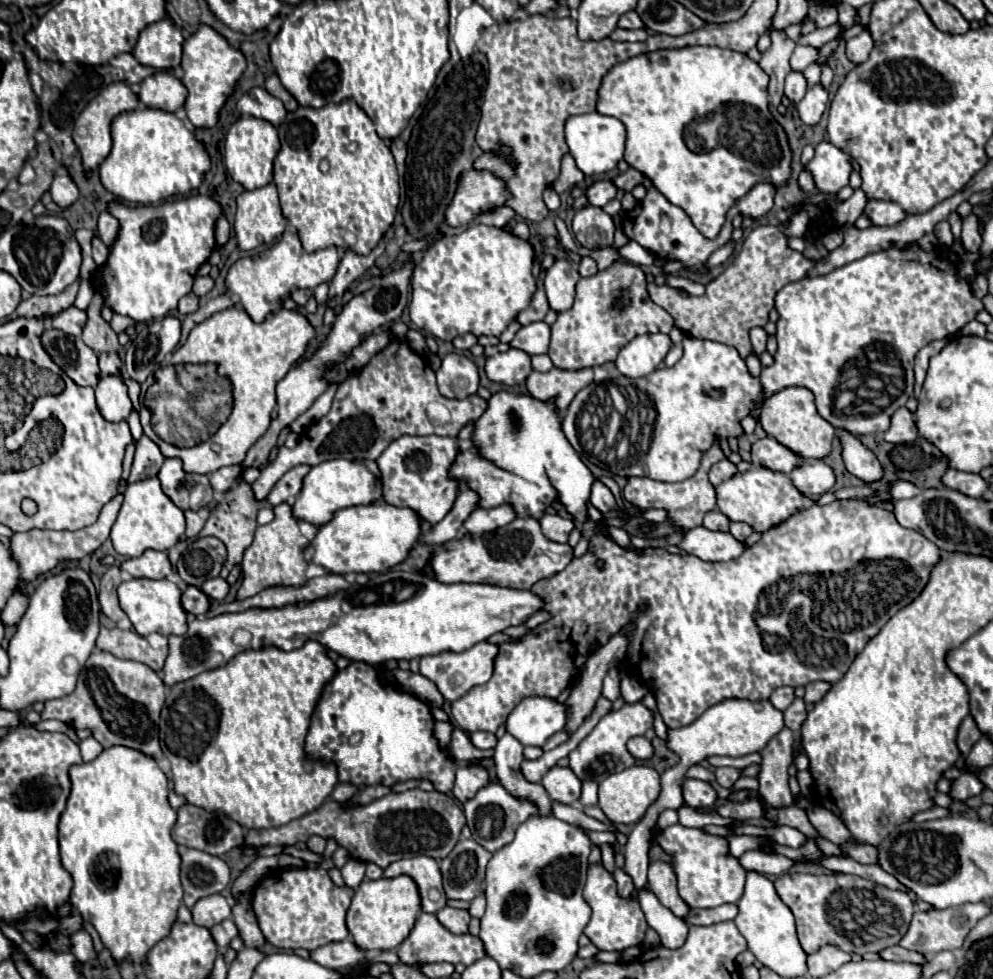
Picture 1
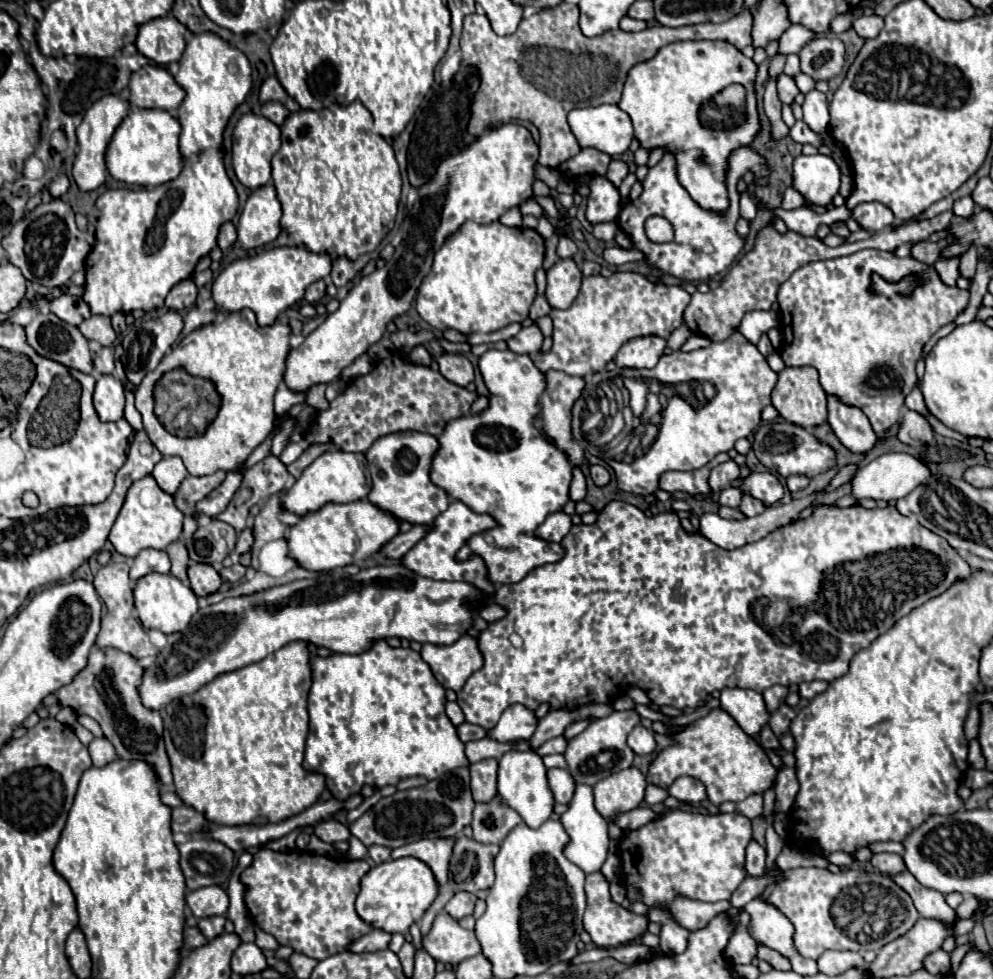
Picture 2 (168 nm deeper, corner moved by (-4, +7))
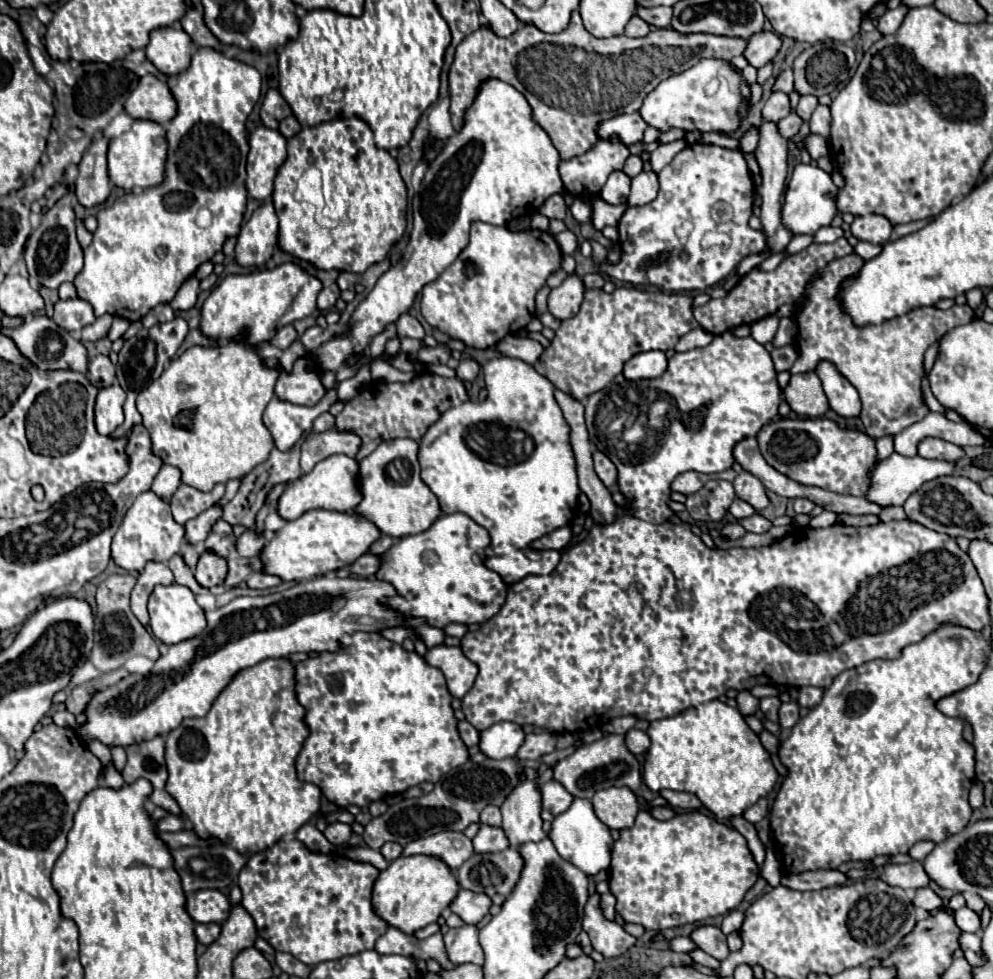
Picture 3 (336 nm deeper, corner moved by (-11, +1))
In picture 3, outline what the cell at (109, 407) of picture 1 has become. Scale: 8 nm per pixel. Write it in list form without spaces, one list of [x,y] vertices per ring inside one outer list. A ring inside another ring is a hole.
[[[119,383],[99,389],[95,403],[95,427],[99,435],[109,435],[123,423],[123,401],[125,391]]]

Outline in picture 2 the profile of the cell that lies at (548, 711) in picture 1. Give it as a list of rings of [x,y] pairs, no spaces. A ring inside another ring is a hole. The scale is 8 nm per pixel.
[[[516,703],[516,705],[510,705],[502,713],[498,725],[492,731],[488,731],[488,737],[502,741],[502,743],[530,739],[534,735],[536,727],[538,727],[536,713],[532,709]]]

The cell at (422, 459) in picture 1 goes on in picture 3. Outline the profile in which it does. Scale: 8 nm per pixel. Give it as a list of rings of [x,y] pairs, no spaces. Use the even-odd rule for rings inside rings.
[[[393,439],[381,443],[371,455],[359,461],[359,491],[363,495],[361,503],[355,507],[355,513],[369,519],[383,535],[389,537],[407,537],[417,535],[431,527],[431,523],[439,517],[439,501],[419,475],[417,461],[419,445],[413,439]]]

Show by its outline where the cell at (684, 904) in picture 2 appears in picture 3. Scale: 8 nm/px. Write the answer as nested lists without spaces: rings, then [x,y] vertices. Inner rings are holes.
[[[713,925],[699,927],[699,929],[693,931],[691,939],[699,945],[699,949],[703,949],[705,953],[713,955],[719,961],[723,961],[729,955],[729,947],[727,947],[725,935],[723,935],[723,931],[719,927],[713,927]]]

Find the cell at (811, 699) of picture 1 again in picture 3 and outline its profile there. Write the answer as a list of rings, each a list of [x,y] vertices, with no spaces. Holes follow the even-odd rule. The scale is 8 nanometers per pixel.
[[[801,687],[799,689],[799,697],[797,697],[797,703],[801,707],[815,707],[819,701],[823,699],[823,689],[817,689],[817,687]]]

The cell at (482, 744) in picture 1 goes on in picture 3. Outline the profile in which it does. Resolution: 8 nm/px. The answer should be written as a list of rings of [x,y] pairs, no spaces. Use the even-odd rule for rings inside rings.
[[[459,721],[457,729],[459,729],[459,737],[461,737],[461,741],[463,741],[467,747],[479,743],[479,731],[477,731],[471,723],[467,723],[467,721]]]

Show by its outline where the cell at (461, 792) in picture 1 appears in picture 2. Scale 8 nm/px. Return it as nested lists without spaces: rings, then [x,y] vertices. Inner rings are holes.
[[[496,759],[470,763],[470,791],[474,801],[490,801],[496,795]]]

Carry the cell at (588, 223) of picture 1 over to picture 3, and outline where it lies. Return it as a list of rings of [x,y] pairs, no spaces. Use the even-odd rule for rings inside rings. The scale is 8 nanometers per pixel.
[[[613,171],[605,183],[605,187],[601,189],[601,199],[605,199],[611,205],[619,205],[627,201],[629,195],[629,185],[631,185],[631,177],[623,171]]]

